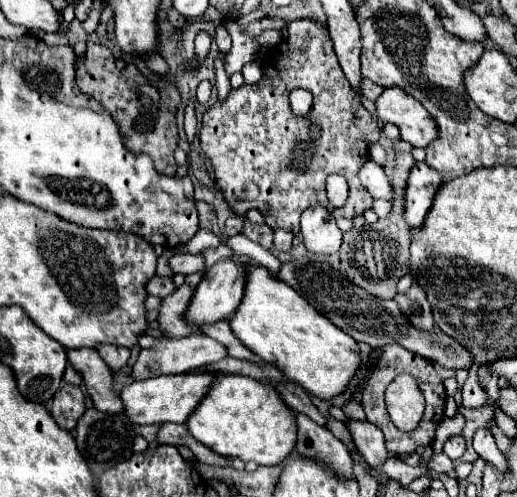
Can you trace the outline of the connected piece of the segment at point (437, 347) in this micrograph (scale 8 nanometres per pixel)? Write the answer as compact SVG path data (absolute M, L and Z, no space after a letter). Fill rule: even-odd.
M306 256L302 260L288 260L282 262L276 278L288 282L300 296L304 296L318 312L326 316L334 316L334 324L350 334L358 342L366 342L372 348L382 348L388 344L400 344L406 350L412 350L414 354L442 366L442 368L464 368L470 370L474 364L472 354L456 342L452 336L436 330L430 334L424 334L422 330L416 330L404 314L400 314L400 308L394 300L380 300L372 294L366 294L366 290L360 290L360 286L354 286L354 282L346 282L338 270L334 270L326 260L316 256Z

